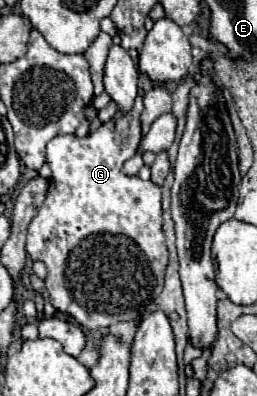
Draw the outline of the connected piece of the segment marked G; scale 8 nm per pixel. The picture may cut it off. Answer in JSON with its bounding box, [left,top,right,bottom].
[27,97,169,329]

